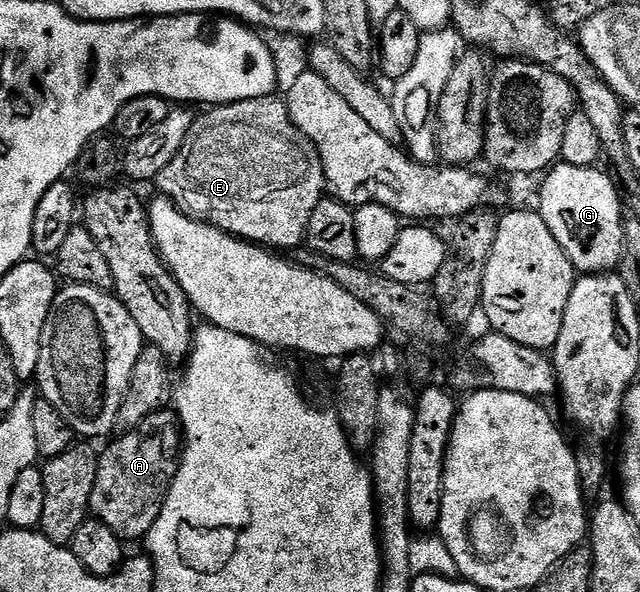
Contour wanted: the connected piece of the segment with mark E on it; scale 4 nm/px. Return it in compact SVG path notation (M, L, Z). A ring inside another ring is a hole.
M273 95L262 99L235 101L229 105L217 105L201 112L204 114L201 117L199 114L193 120L190 131L186 131L186 143L182 143L182 151L178 151L178 155L174 155L174 159L170 159L166 171L162 171L156 177L154 185L155 188L160 188L157 190L163 196L169 197L183 213L188 214L189 217L195 217L197 221L207 221L209 225L216 225L219 229L223 229L224 232L230 233L234 237L253 242L261 247L267 247L272 251L284 251L280 249L295 251L305 244L310 215L314 215L314 207L318 207L318 203L325 200L326 182L318 147L303 131L296 127L288 114L287 104L281 98L279 101L278 98L279 96Z

